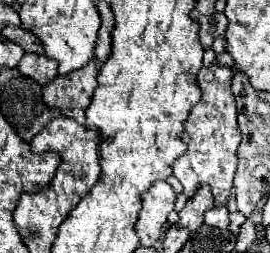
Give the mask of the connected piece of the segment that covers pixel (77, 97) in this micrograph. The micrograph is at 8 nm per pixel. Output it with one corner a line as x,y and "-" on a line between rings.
89,62
77,72
57,76
47,86
43,86
45,104
57,108
63,116
75,118
85,124
85,110
97,88
97,62

